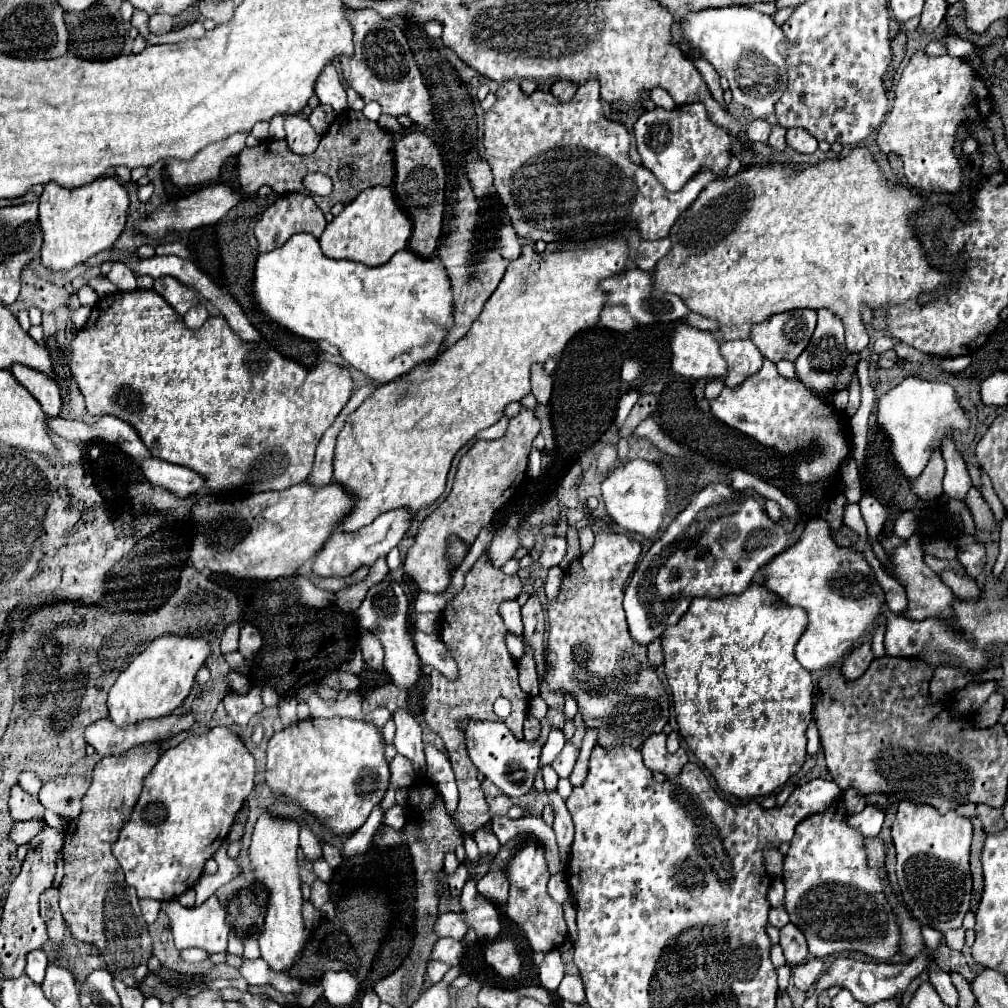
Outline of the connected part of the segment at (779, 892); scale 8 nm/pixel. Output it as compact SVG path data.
M776 878L772 882L770 890L768 890L768 902L770 902L770 906L774 906L774 908L784 906L784 892L786 892L784 890L784 882L780 878Z

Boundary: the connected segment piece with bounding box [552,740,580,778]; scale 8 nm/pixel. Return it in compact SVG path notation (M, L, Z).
M568 740L566 746L564 746L564 750L560 752L560 756L552 762L552 768L556 770L556 774L558 774L560 778L568 778L568 776L570 776L574 764L576 764L576 760L578 760L578 754L580 754L580 750L576 748L576 744L574 744L572 740Z

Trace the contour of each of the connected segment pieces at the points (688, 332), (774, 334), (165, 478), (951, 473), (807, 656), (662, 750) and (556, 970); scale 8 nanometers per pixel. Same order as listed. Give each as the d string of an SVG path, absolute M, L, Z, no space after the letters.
M678 324L670 338L670 352L672 370L684 378L716 380L728 374L728 364L712 332Z
M790 310L774 314L752 326L752 342L764 358L794 362L808 346L816 328L816 310Z
M150 458L142 462L144 476L154 484L168 492L172 492L178 498L186 498L190 494L196 494L200 488L206 486L202 476L198 476L194 470L170 464L158 458Z
M946 440L946 444L942 446L942 456L944 456L944 462L946 462L944 492L950 498L956 498L956 500L964 502L966 494L972 488L972 482L970 482L970 474L966 470L966 464L964 464L962 456L958 454L952 440Z
M824 518L806 522L800 540L766 566L766 588L776 592L786 604L806 610L808 628L796 644L796 660L808 672L822 672L844 658L876 624L886 602L886 594L878 586L864 552L838 546Z
M652 734L648 736L646 744L642 744L640 748L644 764L654 770L654 772L664 772L668 778L676 776L676 768L672 768L670 764L670 754L666 750L666 734Z
M552 950L546 954L544 962L540 964L540 982L544 988L548 990L556 990L560 980L564 976L564 966L562 966L562 960L560 960L560 952L558 950Z

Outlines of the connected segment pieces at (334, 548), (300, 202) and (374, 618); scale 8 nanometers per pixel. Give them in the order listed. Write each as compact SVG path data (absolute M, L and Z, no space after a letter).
M398 508L398 510L390 510L386 514L380 514L372 524L360 528L358 532L336 530L334 536L330 536L330 540L318 552L318 558L314 562L314 572L324 578L326 576L348 576L362 564L374 564L376 558L386 556L392 548L398 546L398 542L410 530L412 520L414 520L414 514L410 512L410 508Z
M290 192L280 196L270 208L266 208L266 212L260 216L258 224L256 224L256 240L258 240L258 250L260 252L270 252L276 246L282 246L292 234L298 232L308 232L314 238L320 238L322 232L326 228L326 218L322 214L322 210L316 206L316 202L312 200L312 196L304 196L300 192Z
M394 580L380 582L380 584L372 586L368 590L364 602L356 610L360 626L372 630L378 636L378 640L382 642L384 652L386 652L384 666L386 666L392 682L402 690L408 690L408 686L414 686L414 682L420 676L420 666L422 666L422 662L418 660L416 652L414 652L414 642L412 642L410 626L408 626L408 614L410 614L408 598L406 598L402 586Z

